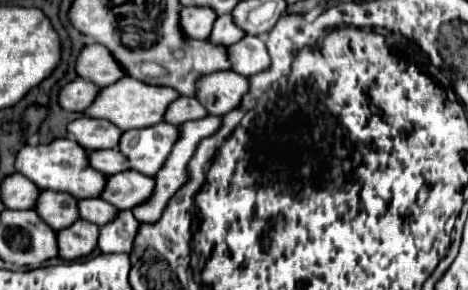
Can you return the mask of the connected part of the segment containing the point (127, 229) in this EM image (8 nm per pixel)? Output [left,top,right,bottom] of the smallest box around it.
[98,210,138,252]

